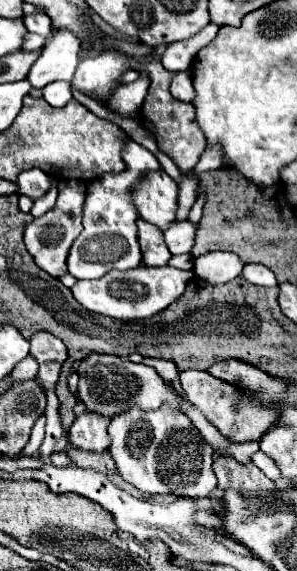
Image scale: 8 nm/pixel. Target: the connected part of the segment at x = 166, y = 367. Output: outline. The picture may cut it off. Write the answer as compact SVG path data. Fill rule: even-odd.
M143 358L143 364L155 368L159 372L161 378L165 378L165 382L169 384L177 384L179 382L179 370L175 368L175 364L171 364L169 360L161 360L161 358Z

